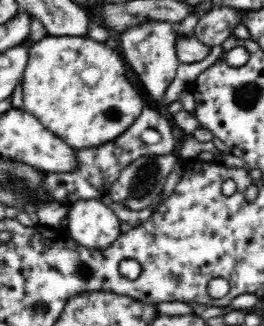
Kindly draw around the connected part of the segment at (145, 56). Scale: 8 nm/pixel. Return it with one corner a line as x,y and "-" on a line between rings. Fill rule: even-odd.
149,20
139,25
127,28
121,35
121,50
123,59
130,64
138,75
138,86
141,87
146,100
162,101
165,92
175,78
178,66
176,52
176,25
156,20

